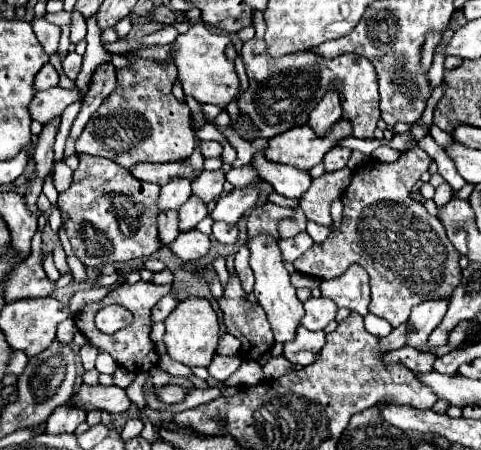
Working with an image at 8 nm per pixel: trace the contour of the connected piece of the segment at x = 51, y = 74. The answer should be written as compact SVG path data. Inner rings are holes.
M45 64L39 74L35 76L35 88L37 90L47 90L51 86L57 86L59 84L59 74L57 70L51 66L51 64Z

